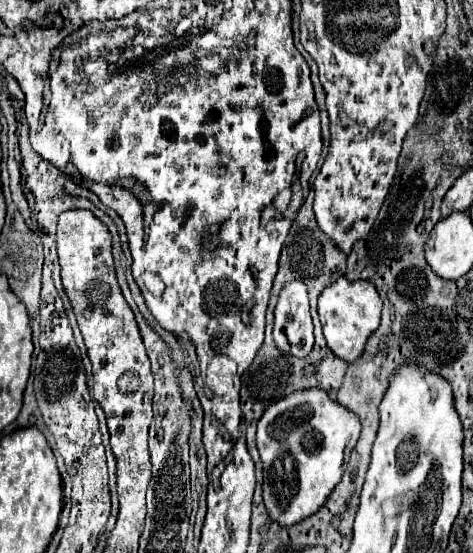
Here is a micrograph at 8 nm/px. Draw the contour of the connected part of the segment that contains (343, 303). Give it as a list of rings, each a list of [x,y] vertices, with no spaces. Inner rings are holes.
[[[346,278],[336,280],[318,296],[318,316],[322,322],[328,348],[344,362],[354,362],[362,354],[368,336],[380,326],[380,310],[382,300],[376,292],[374,282],[368,280],[350,282]]]

